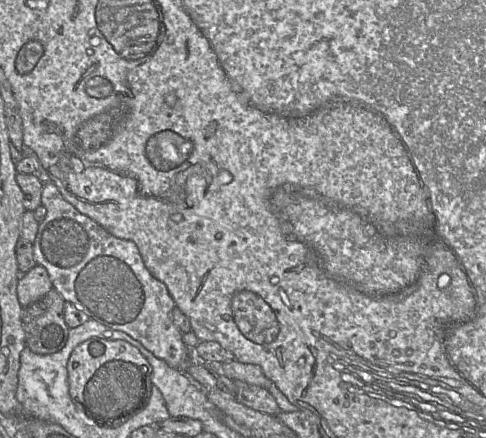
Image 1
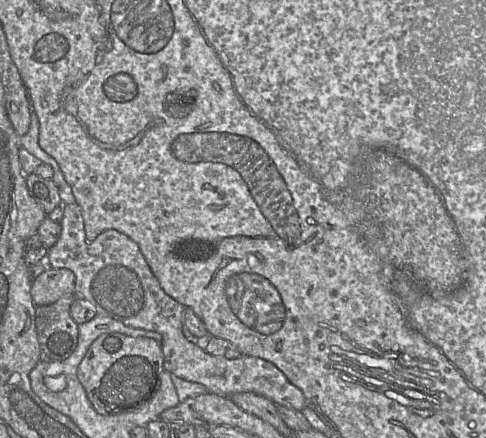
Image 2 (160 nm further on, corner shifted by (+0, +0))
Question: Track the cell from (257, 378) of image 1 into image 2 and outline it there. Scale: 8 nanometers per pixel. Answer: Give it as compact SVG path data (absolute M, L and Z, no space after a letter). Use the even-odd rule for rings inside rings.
M77 203L63 205L63 218L60 225L59 239L47 253L50 267L52 269L68 269L74 273L75 289L73 296L75 299L84 300L92 305L96 315L117 320L125 326L161 334L165 371L178 378L202 384L208 392L218 396L228 397L235 393L252 392L268 398L276 405L290 407L298 411L302 411L308 406L303 392L293 385L273 363L246 355L241 355L236 359L213 356L199 345L188 341L183 334L183 314L186 307L164 292L141 253L138 244L128 236L109 229L100 233L94 240L88 241L85 236L81 208Z

